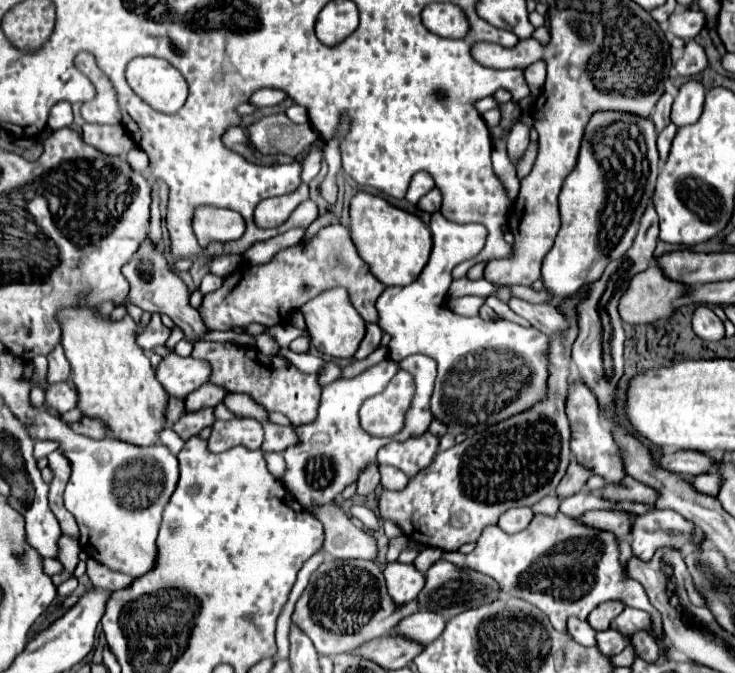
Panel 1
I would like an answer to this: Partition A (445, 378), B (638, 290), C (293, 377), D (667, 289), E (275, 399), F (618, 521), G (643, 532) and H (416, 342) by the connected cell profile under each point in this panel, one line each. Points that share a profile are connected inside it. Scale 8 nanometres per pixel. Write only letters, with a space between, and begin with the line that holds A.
A H
B D
C E
F
G

